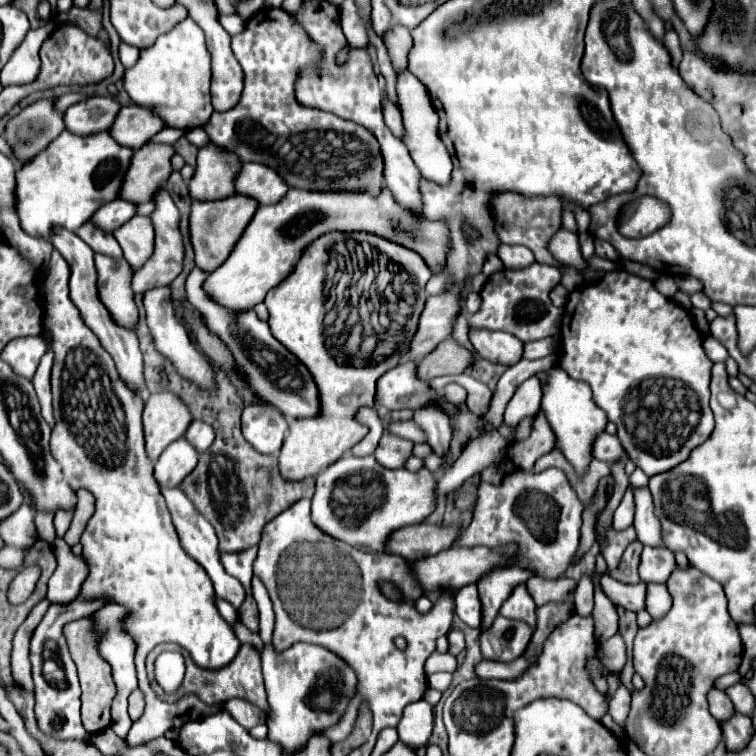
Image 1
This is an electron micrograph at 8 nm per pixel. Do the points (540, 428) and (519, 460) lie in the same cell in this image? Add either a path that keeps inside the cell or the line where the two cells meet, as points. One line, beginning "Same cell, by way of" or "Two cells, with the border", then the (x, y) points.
Same cell, by way of (537, 437)

